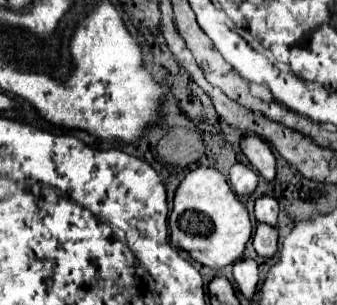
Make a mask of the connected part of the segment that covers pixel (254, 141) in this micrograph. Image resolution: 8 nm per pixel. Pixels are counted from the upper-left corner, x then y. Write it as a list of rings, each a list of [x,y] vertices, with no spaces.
[[[250,135],[242,141],[242,151],[244,155],[248,157],[250,165],[266,179],[266,181],[274,181],[274,165],[276,165],[276,159],[268,147],[266,141],[262,141],[260,137],[256,135]]]

